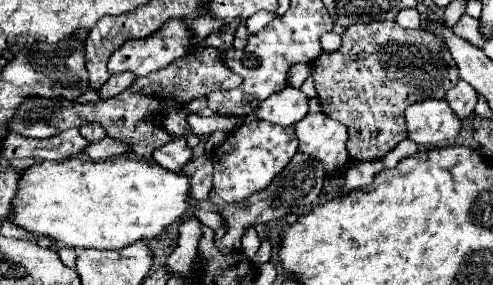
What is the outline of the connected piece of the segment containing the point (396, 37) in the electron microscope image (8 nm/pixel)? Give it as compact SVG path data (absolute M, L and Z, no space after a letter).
M373 22L373 24L353 24L345 30L345 34L341 34L343 38L343 44L339 50L335 52L323 52L315 62L313 62L313 80L315 80L315 88L317 88L317 94L319 94L319 100L321 100L321 112L327 114L329 118L333 120L339 120L341 124L345 124L349 128L349 152L353 152L353 160L359 160L359 162L365 162L365 160L379 160L383 158L389 150L393 150L401 140L407 138L407 124L405 124L405 108L413 102L419 102L419 100L425 100L425 98L443 98L445 92L449 88L453 88L453 84L457 84L459 76L457 76L457 66L453 64L453 58L449 54L449 50L445 48L445 44L441 44L441 40L431 34L429 30L405 30L401 28L397 22Z

